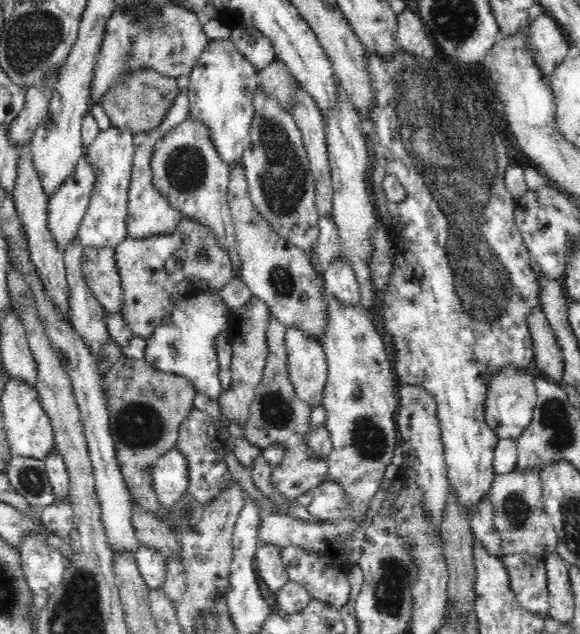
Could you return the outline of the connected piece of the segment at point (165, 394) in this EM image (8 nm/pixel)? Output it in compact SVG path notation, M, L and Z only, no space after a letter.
M125 356L103 375L103 388L111 436L131 501L143 511L162 510L153 490L151 467L160 456L175 447L181 423L193 408L197 389L184 376L160 371L148 365L144 358L130 359Z

